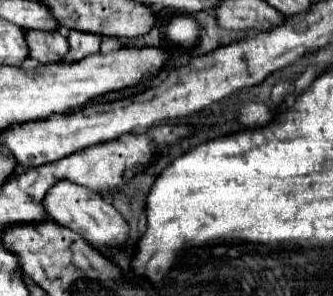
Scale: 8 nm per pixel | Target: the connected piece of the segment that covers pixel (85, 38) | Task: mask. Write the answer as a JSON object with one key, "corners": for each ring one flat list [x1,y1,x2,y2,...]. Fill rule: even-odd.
{"corners":[[70,31,68,33,68,43,70,43,70,51,64,55,64,61,80,61,86,55,98,53,100,49,100,35,92,35,92,33,82,33,82,31]]}

